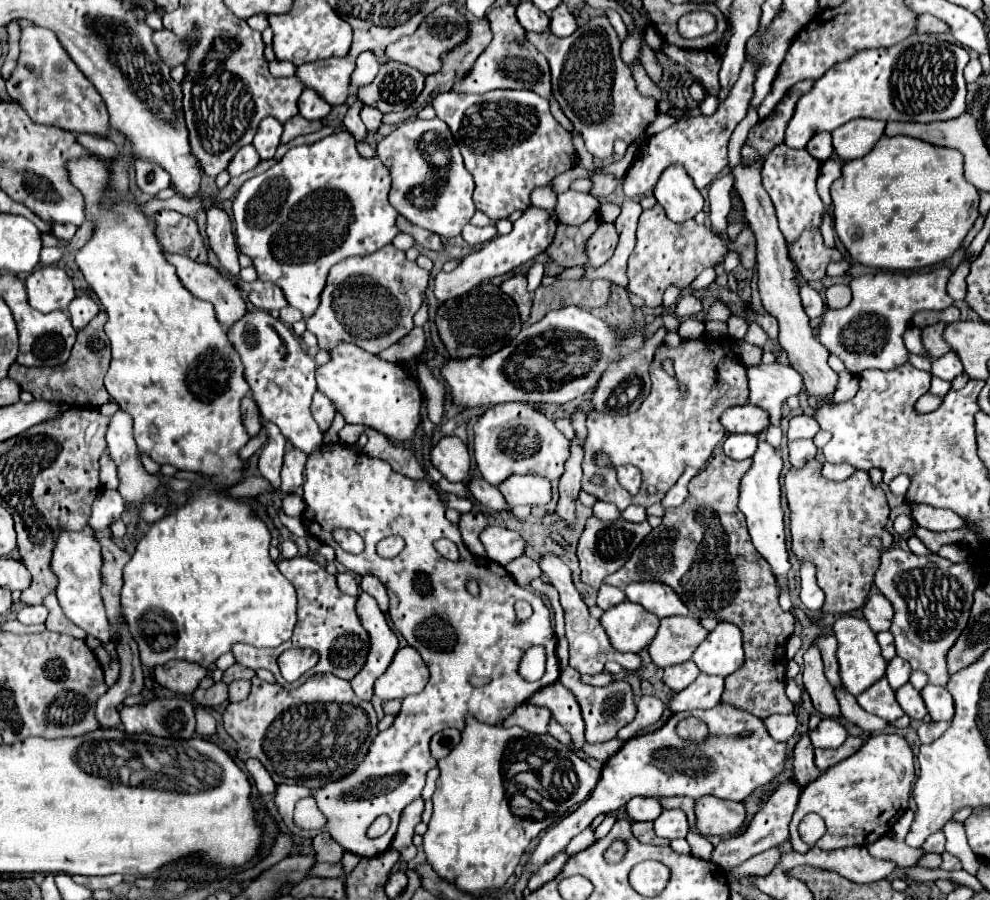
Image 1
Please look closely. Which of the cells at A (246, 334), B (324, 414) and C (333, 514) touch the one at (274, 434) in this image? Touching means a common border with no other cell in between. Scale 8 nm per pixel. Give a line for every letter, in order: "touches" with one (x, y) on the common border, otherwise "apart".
A: touches (278, 428)
B: apart
C: apart

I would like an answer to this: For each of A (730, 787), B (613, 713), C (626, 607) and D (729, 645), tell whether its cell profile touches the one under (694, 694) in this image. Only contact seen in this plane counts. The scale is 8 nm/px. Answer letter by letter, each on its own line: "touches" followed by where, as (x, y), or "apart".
A: touches (696, 709)
B: apart
C: apart
D: touches (712, 674)

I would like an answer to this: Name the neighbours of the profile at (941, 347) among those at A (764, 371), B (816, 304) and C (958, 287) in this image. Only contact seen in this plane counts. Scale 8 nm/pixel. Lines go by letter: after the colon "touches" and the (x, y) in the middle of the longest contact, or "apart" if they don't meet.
A: apart
B: apart
C: apart

